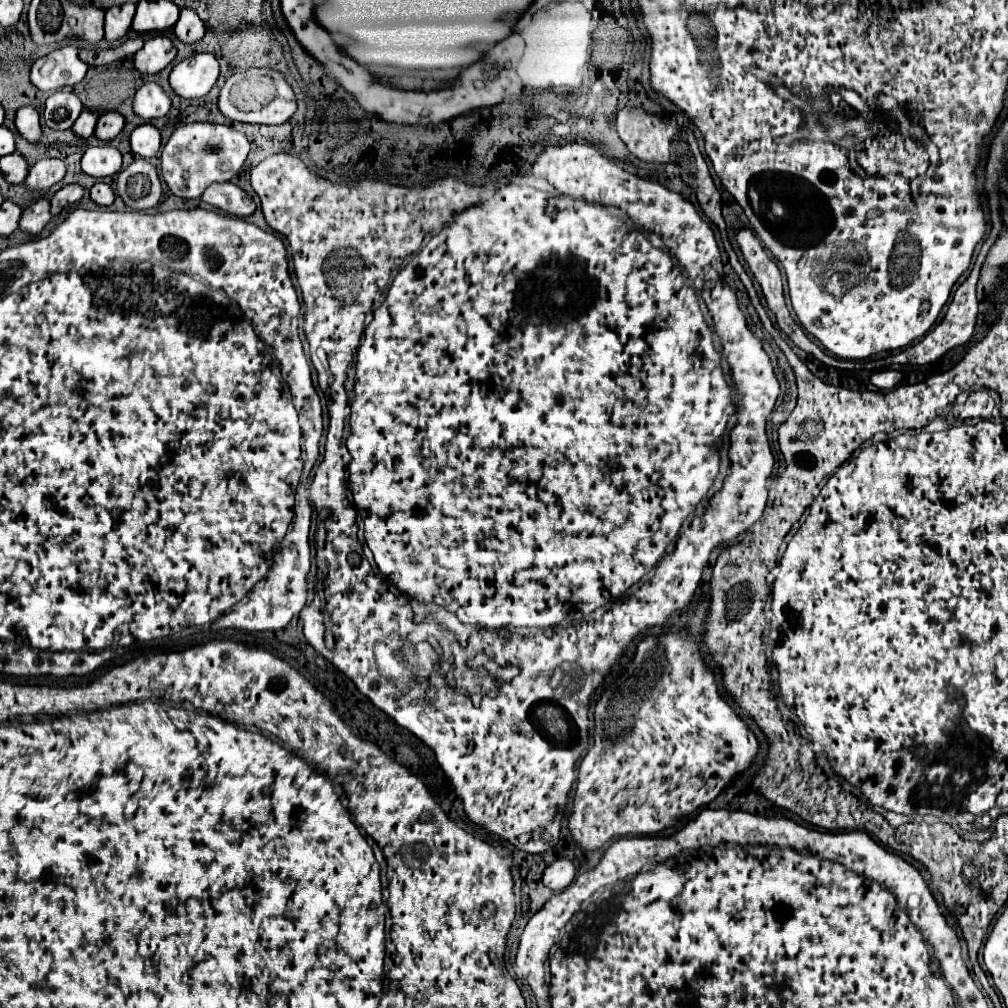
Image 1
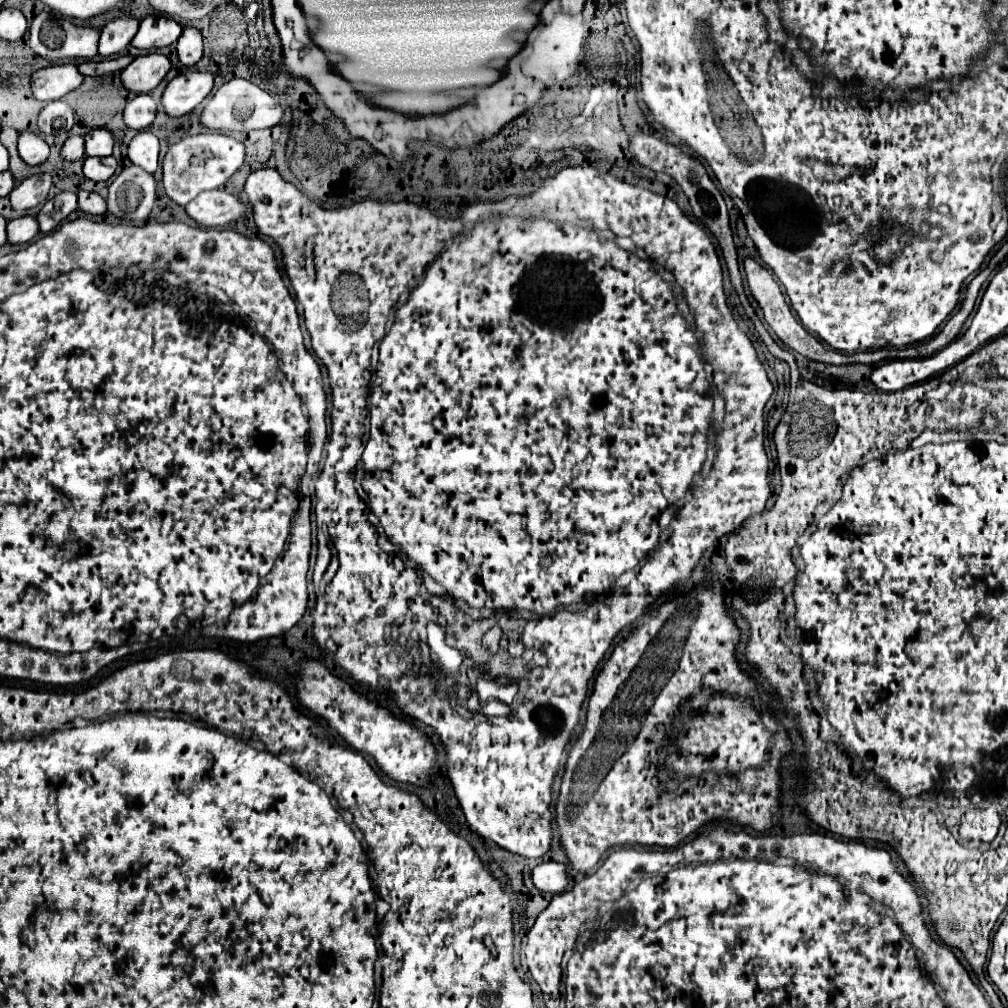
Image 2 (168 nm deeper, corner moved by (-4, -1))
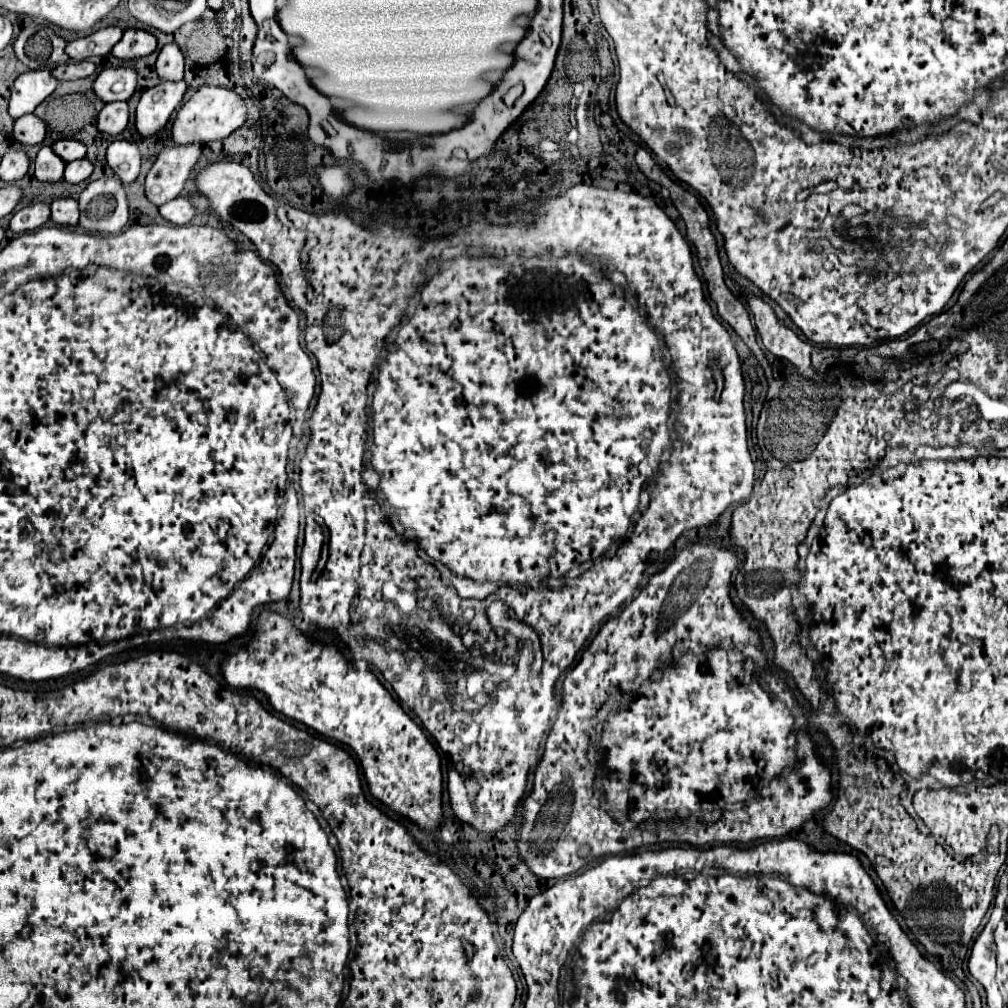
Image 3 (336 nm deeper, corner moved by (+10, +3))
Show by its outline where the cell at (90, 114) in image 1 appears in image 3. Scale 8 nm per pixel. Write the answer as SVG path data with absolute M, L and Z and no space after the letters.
M41 146L35 158L35 178L41 182L55 182L63 178L65 162L53 152L51 146Z

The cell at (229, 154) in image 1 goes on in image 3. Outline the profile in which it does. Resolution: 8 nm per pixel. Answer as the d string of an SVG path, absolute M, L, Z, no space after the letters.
M201 144L163 148L145 178L147 198L161 206L179 196L203 154Z

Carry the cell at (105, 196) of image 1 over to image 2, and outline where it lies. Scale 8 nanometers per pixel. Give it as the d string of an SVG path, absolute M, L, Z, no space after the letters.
M79 192L77 202L79 202L79 210L91 216L103 216L107 210L105 200L95 192Z

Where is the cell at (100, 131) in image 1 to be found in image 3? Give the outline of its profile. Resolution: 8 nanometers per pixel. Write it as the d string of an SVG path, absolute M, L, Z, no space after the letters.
M61 138L53 144L53 150L65 160L65 162L71 162L71 160L81 160L87 156L87 146L79 140L69 140L69 138Z

